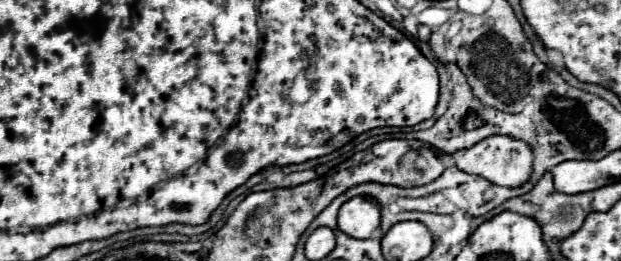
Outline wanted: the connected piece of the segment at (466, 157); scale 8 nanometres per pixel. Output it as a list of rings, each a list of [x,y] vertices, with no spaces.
[[[493,135],[493,141],[479,141],[477,145],[469,147],[469,149],[461,149],[457,151],[457,167],[465,173],[473,173],[473,175],[481,175],[485,179],[489,179],[495,185],[501,187],[518,188],[525,185],[533,173],[533,149],[529,143],[525,141],[509,141],[515,137],[509,135]]]

